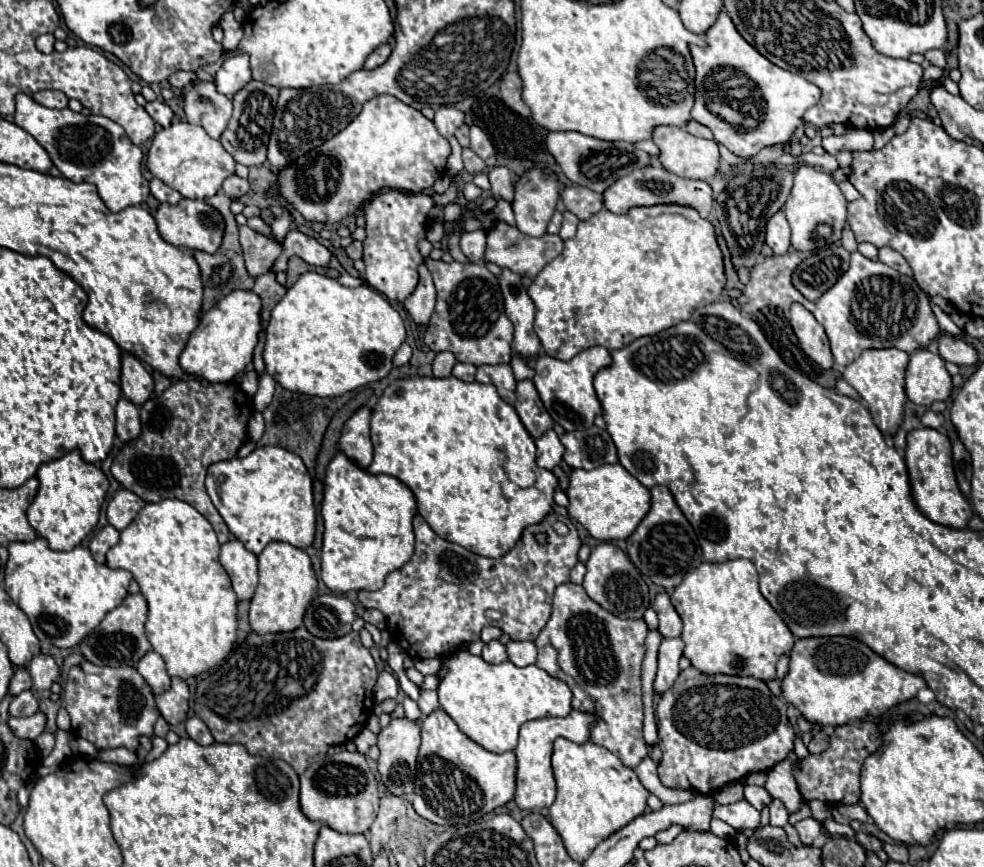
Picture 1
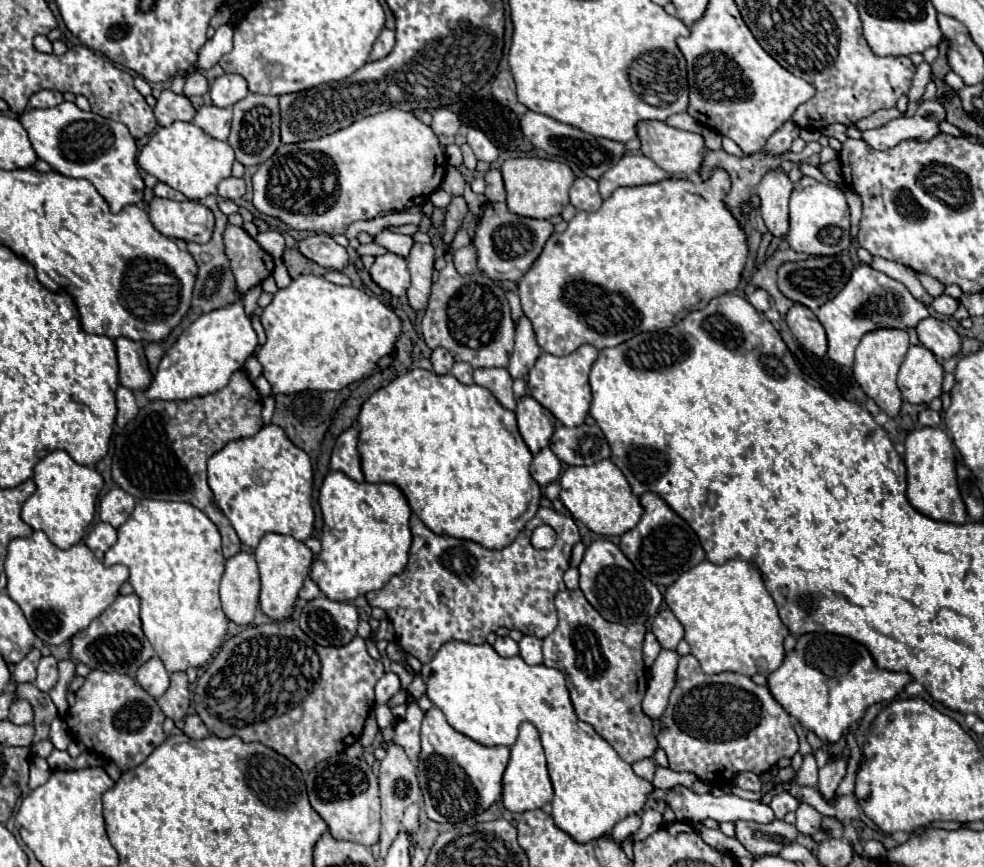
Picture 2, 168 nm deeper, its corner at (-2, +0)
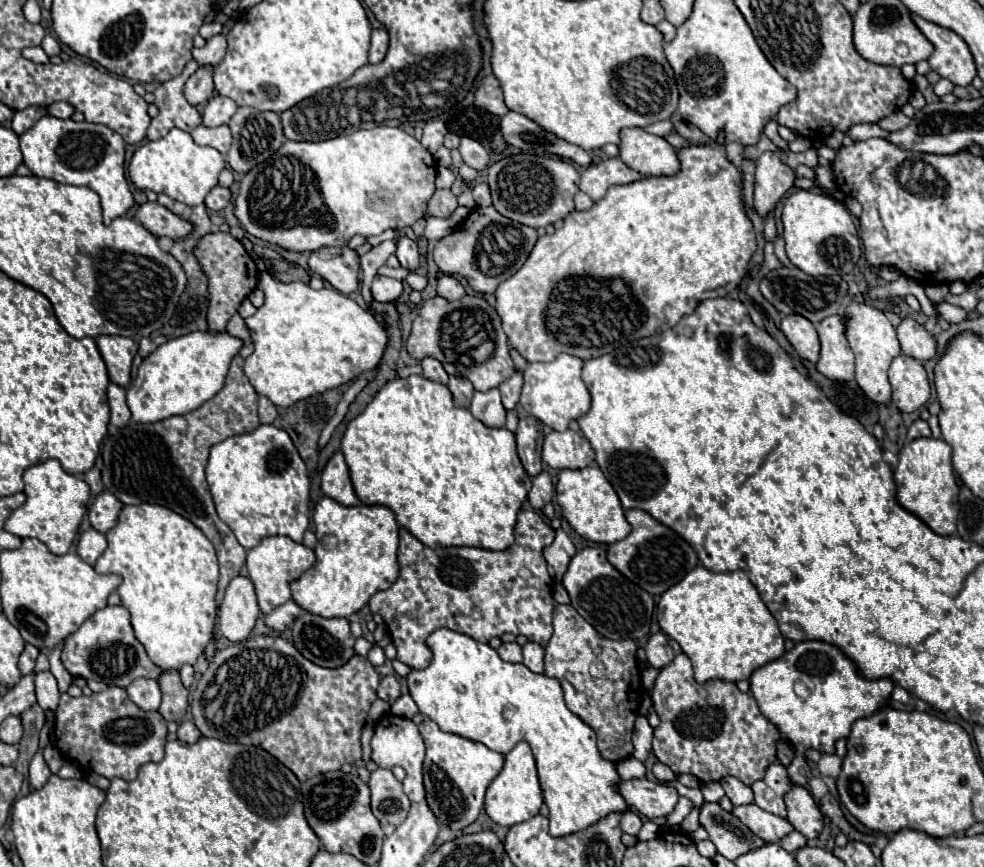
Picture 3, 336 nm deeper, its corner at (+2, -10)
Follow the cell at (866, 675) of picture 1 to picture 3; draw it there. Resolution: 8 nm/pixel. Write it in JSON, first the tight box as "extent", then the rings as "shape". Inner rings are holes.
{"extent":[749,640,895,754],"shape":[[[807,640],[807,642],[795,644],[795,648],[785,652],[781,658],[755,670],[749,682],[761,714],[767,720],[771,720],[781,734],[785,734],[791,740],[797,754],[805,754],[809,748],[835,754],[835,742],[851,734],[851,726],[855,720],[867,718],[875,710],[879,710],[891,698],[891,692],[895,686],[889,678],[879,678],[879,680],[863,678],[857,666],[839,648],[819,640]]]}

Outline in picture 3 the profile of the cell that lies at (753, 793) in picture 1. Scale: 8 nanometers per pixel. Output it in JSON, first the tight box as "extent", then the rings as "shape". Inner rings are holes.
{"extent":[721,776,753,806],"shape":[[[727,776],[721,780],[721,786],[727,794],[727,798],[733,802],[733,806],[741,806],[741,804],[751,804],[753,802],[753,794],[751,794],[751,786],[739,782],[733,776]]]}

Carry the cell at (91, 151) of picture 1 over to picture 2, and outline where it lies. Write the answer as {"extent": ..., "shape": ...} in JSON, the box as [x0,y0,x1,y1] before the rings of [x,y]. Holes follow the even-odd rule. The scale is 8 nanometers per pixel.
{"extent":[21,102,143,212],"shape":[[[61,102],[59,106],[53,108],[39,108],[39,110],[25,112],[21,116],[21,124],[29,134],[29,142],[37,158],[45,160],[55,172],[63,176],[89,180],[97,188],[97,192],[109,202],[111,212],[119,212],[123,206],[137,204],[143,200],[143,178],[137,168],[137,146],[125,124],[103,118],[93,112],[83,112],[73,102]]]}

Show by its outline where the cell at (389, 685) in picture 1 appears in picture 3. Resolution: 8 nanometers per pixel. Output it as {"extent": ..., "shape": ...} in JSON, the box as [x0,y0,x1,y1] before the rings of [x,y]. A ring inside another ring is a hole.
{"extent":[377,676,401,702],"shape":[[[385,676],[381,678],[381,684],[377,688],[377,696],[385,702],[393,702],[395,698],[399,698],[401,690],[399,690],[399,682],[395,676]]]}

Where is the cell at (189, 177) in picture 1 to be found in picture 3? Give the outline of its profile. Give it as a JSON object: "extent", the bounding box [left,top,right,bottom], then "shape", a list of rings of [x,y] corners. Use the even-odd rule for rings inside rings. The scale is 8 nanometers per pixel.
{"extent":[129,128,225,206],"shape":[[[173,128],[159,140],[147,140],[139,144],[129,164],[129,178],[141,190],[153,190],[157,194],[167,194],[169,198],[187,206],[197,206],[203,204],[203,198],[217,184],[223,168],[225,158],[219,150],[199,146],[193,142],[189,132]]]}

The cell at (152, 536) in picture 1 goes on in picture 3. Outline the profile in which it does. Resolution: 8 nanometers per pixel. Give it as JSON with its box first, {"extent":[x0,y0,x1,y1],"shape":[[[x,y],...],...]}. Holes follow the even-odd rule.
{"extent":[95,504,219,670],"shape":[[[139,504],[123,506],[117,526],[107,532],[107,550],[99,556],[95,570],[99,574],[119,574],[123,584],[117,588],[121,604],[131,612],[135,638],[145,646],[147,656],[163,670],[181,670],[185,664],[195,664],[207,642],[213,642],[213,624],[217,616],[217,580],[219,566],[215,548],[209,538],[187,518],[171,512],[165,506]]]}

